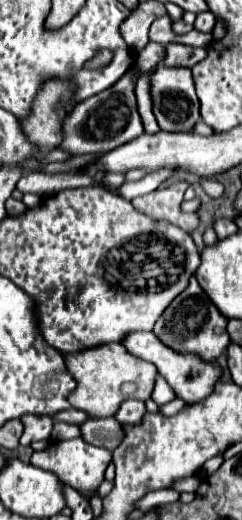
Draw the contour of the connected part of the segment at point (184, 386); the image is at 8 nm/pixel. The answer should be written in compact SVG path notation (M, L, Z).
M133 331L133 333L125 335L125 341L121 341L121 345L123 345L133 357L153 363L153 365L157 367L157 373L163 375L163 377L167 379L167 383L173 387L175 395L177 395L179 399L183 399L185 403L189 403L189 405L191 405L191 403L199 403L201 399L205 399L205 397L213 391L215 383L217 383L219 377L221 377L221 369L219 369L217 363L205 363L205 361L201 361L201 359L195 357L195 355L179 355L179 353L175 353L173 349L165 347L153 333L147 333L147 331Z

